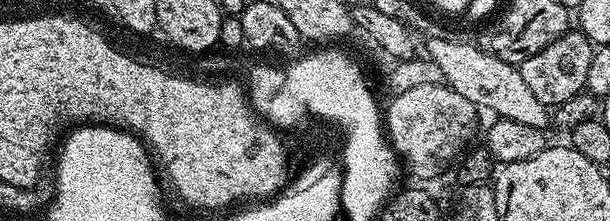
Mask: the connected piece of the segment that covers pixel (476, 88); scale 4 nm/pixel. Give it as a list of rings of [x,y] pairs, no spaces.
[[[428,36],[425,41],[428,55],[437,65],[443,75],[442,80],[449,87],[476,107],[495,112],[493,114],[498,118],[525,123],[541,130],[546,130],[550,126],[551,113],[548,106],[543,105],[526,86],[518,66],[497,59],[474,42],[465,43],[455,39],[453,37],[437,39]]]

